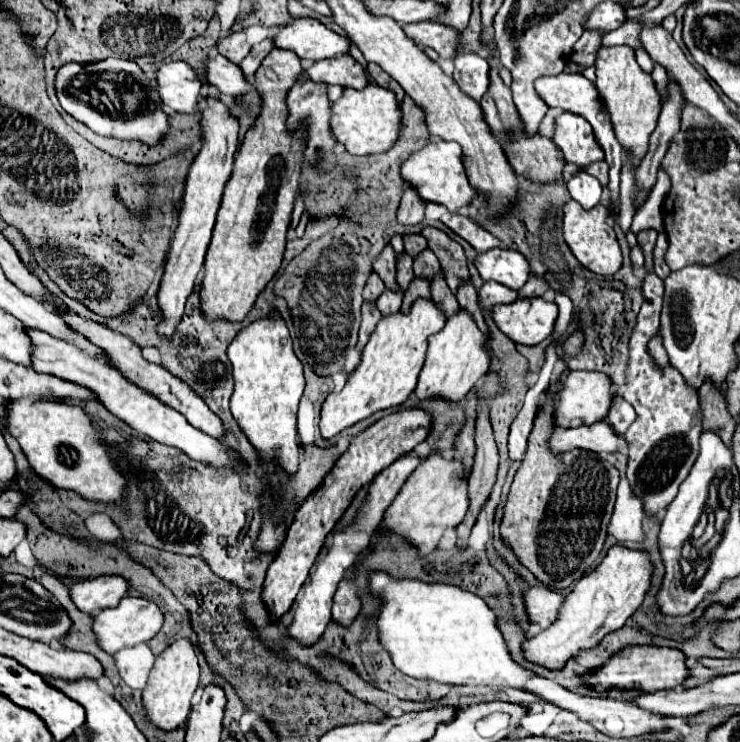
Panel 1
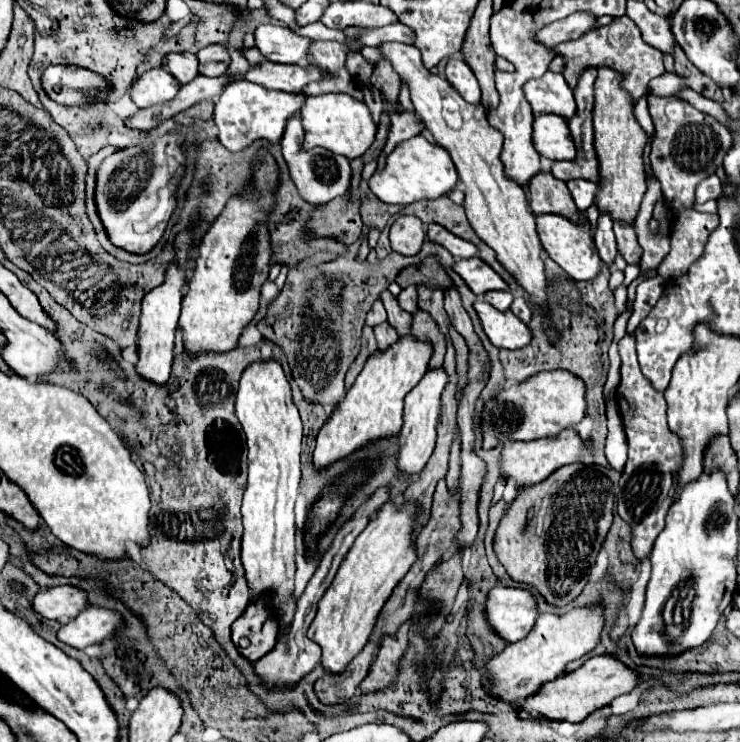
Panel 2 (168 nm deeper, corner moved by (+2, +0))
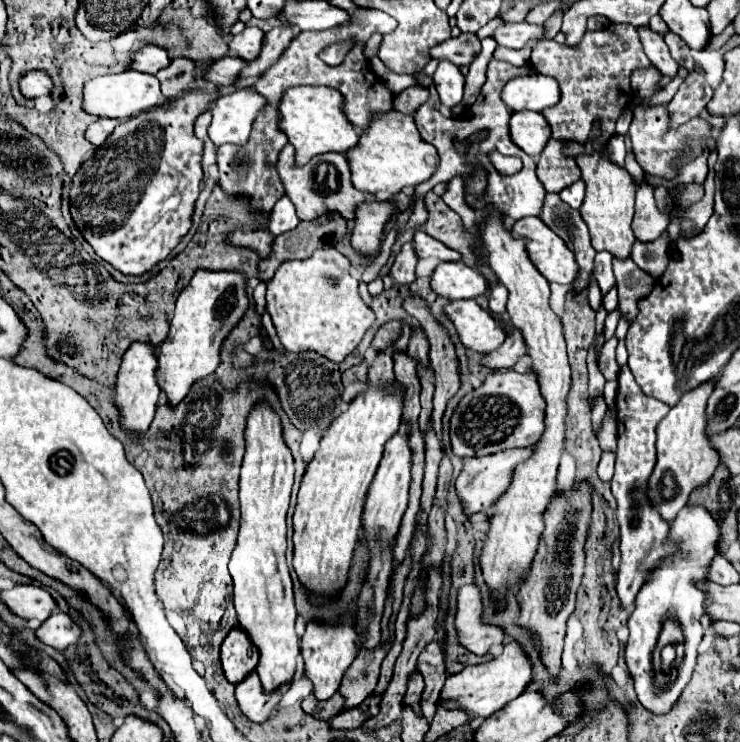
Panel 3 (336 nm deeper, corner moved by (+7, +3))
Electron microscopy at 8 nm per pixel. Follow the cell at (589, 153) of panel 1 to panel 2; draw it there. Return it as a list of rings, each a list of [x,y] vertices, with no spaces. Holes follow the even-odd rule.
[[[537,115],[533,121],[533,143],[541,157],[551,161],[571,161],[575,159],[573,139],[569,127],[559,115]]]

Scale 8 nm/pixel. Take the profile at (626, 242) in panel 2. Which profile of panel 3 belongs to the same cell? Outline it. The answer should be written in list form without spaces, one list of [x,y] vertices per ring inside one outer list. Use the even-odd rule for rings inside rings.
[[[614,258],[614,276],[618,284],[618,304],[624,316],[632,322],[638,312],[638,300],[642,296],[650,294],[650,288],[654,286],[654,278],[640,270],[634,260],[628,258]]]

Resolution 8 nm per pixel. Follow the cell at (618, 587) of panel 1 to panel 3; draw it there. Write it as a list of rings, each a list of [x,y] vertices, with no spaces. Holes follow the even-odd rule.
[[[510,640],[504,644],[502,654],[492,658],[490,662],[466,666],[462,672],[448,676],[440,692],[440,698],[450,702],[448,708],[460,706],[472,718],[488,718],[526,690],[526,686],[532,682],[532,670],[534,670],[534,664],[530,656],[524,652],[522,644],[518,640]]]

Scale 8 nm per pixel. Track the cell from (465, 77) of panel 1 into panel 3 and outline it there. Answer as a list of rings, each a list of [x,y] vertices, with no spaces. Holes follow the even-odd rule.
[[[442,60],[434,72],[434,84],[440,94],[440,102],[448,108],[454,108],[464,98],[464,74],[456,64]]]

